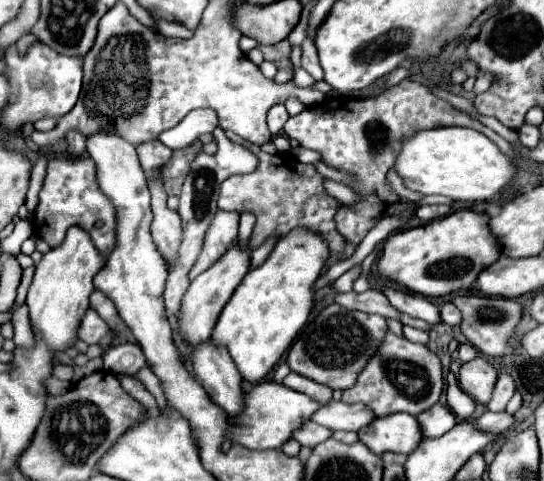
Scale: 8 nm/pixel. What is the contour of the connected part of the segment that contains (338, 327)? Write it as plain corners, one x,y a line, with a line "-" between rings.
331,304
321,310
315,320
309,322
307,328
299,334
287,354
287,364
293,372
309,376
311,380
333,390
343,390
355,382
355,374
359,374
363,362
367,362
375,354
375,348
379,348
379,344
383,342
385,332
387,324
383,316
355,312

